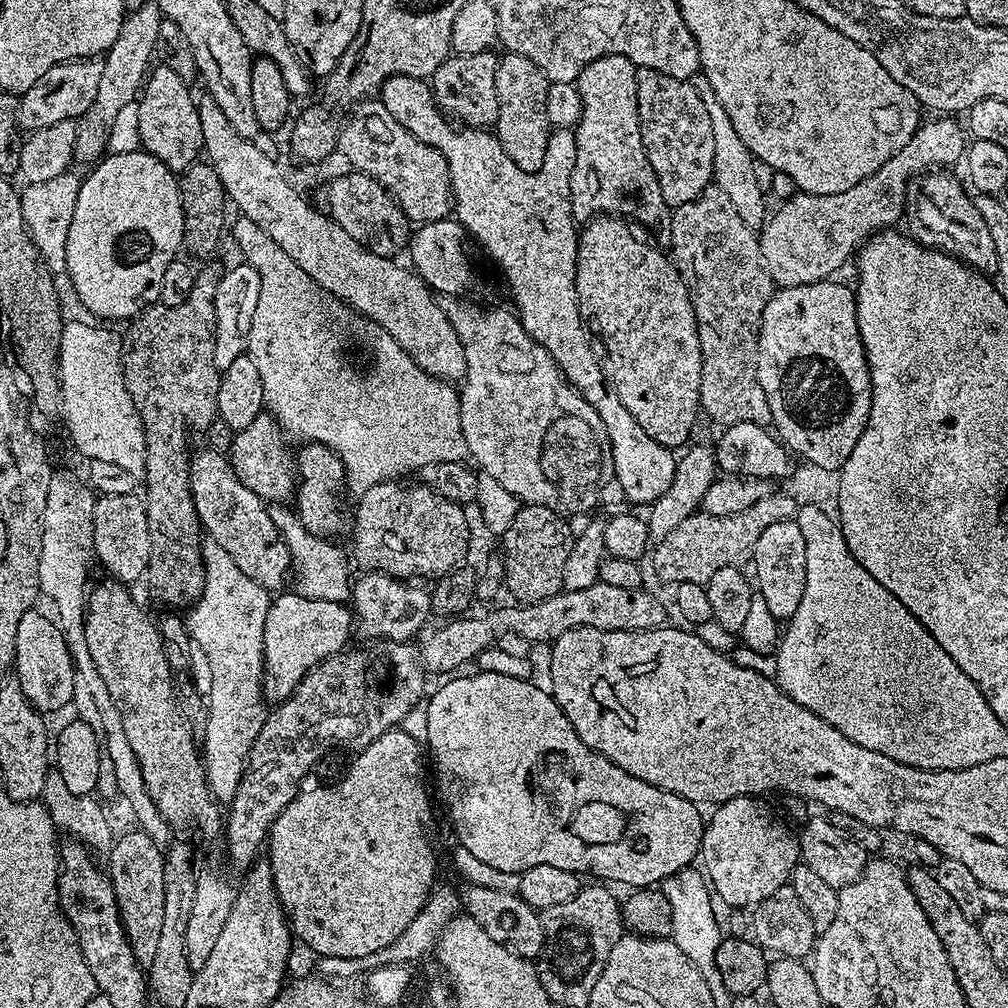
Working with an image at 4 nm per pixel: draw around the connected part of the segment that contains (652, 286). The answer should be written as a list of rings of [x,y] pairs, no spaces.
[[[601,214],[593,216],[579,229],[576,241],[576,302],[585,317],[592,316],[600,331],[610,387],[618,394],[622,406],[630,410],[634,422],[638,422],[654,442],[680,450],[689,443],[688,435],[696,424],[696,415],[699,417],[702,412],[702,354],[696,315],[688,297],[688,287],[684,285],[676,265],[654,245],[643,244],[623,223],[627,224],[619,215]]]

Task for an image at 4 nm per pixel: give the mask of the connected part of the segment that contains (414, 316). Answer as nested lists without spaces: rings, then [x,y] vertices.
[[[204,94],[199,97],[197,112],[201,118],[202,138],[204,139],[203,155],[207,163],[211,164],[218,174],[224,187],[225,197],[231,203],[232,200],[236,203],[237,213],[250,218],[250,222],[254,222],[258,230],[274,238],[274,242],[278,242],[278,246],[282,246],[282,250],[286,250],[286,254],[294,258],[296,265],[319,288],[329,292],[336,299],[344,301],[353,312],[363,319],[365,316],[365,321],[377,324],[382,331],[390,334],[390,338],[394,338],[394,342],[398,342],[398,346],[402,346],[402,350],[406,350],[406,354],[410,354],[410,358],[414,358],[414,362],[418,362],[418,366],[422,366],[426,374],[430,374],[435,380],[445,382],[463,381],[466,360],[462,344],[458,342],[458,336],[454,334],[454,328],[450,326],[446,318],[441,301],[437,299],[424,280],[416,275],[411,267],[403,268],[399,264],[401,262],[399,259],[379,256],[371,252],[369,248],[363,248],[319,207],[311,208],[296,193],[295,186],[284,177],[283,170],[259,148],[259,143],[256,140],[242,138],[242,134],[235,132],[234,126],[230,126],[230,121],[222,115],[222,109],[218,107],[218,102],[214,102],[212,96]]]

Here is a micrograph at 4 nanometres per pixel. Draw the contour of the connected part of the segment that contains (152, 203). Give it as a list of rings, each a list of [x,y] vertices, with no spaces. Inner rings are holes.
[[[143,150],[105,155],[93,168],[96,169],[84,181],[79,181],[70,204],[72,221],[70,234],[66,238],[67,283],[80,288],[76,292],[77,298],[94,315],[101,316],[96,318],[104,322],[127,321],[139,316],[146,306],[159,301],[162,274],[166,274],[166,266],[170,266],[170,262],[177,259],[181,251],[184,219],[180,181],[177,173]]]

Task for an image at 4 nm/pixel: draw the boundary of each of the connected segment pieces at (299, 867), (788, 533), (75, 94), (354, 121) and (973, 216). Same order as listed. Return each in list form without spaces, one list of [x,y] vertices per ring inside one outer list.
[[[393,730],[382,734],[382,738],[374,738],[374,742],[366,746],[366,750],[355,753],[351,760],[352,765],[349,766],[348,773],[337,784],[320,784],[317,788],[305,787],[297,792],[295,798],[272,823],[266,841],[266,859],[272,868],[276,893],[284,905],[295,939],[299,943],[301,940],[306,947],[313,948],[320,958],[366,958],[366,954],[374,954],[390,946],[390,942],[394,942],[394,938],[398,938],[398,934],[402,934],[402,930],[406,930],[406,926],[410,926],[410,922],[414,922],[414,918],[426,907],[434,891],[432,883],[436,880],[436,848],[432,845],[431,834],[428,833],[428,823],[432,820],[432,804],[428,801],[428,784],[424,781],[426,756],[422,751],[421,741],[415,740],[403,730]]]
[[[795,519],[779,520],[774,526],[766,526],[762,538],[758,538],[751,563],[756,564],[755,587],[770,614],[781,622],[791,620],[802,602],[802,590],[806,590],[806,538],[802,538],[802,530],[798,530]]]
[[[81,58],[78,60],[65,60],[56,64],[30,90],[26,90],[20,97],[18,106],[18,122],[21,129],[33,132],[42,126],[54,126],[54,122],[80,119],[90,106],[94,106],[94,97],[98,94],[98,81],[102,79],[103,59]]]
[[[379,98],[361,100],[351,109],[348,121],[343,121],[340,131],[337,133],[337,151],[348,160],[348,166],[360,173],[366,173],[373,177],[394,198],[394,202],[406,214],[406,218],[413,225],[419,226],[426,222],[445,219],[453,211],[453,196],[451,180],[448,177],[448,163],[446,158],[434,146],[422,142],[422,138],[414,138],[402,122],[395,120],[386,110],[386,106]]]
[[[928,170],[909,180],[906,191],[906,220],[912,223],[911,231],[914,233],[914,238],[926,248],[936,248],[940,252],[948,253],[949,256],[956,256],[975,271],[985,274],[995,273],[994,238],[990,238],[990,230],[987,229],[982,214],[978,214],[975,199],[971,195],[968,197],[969,189],[963,184],[964,189],[948,172],[951,171]]]

